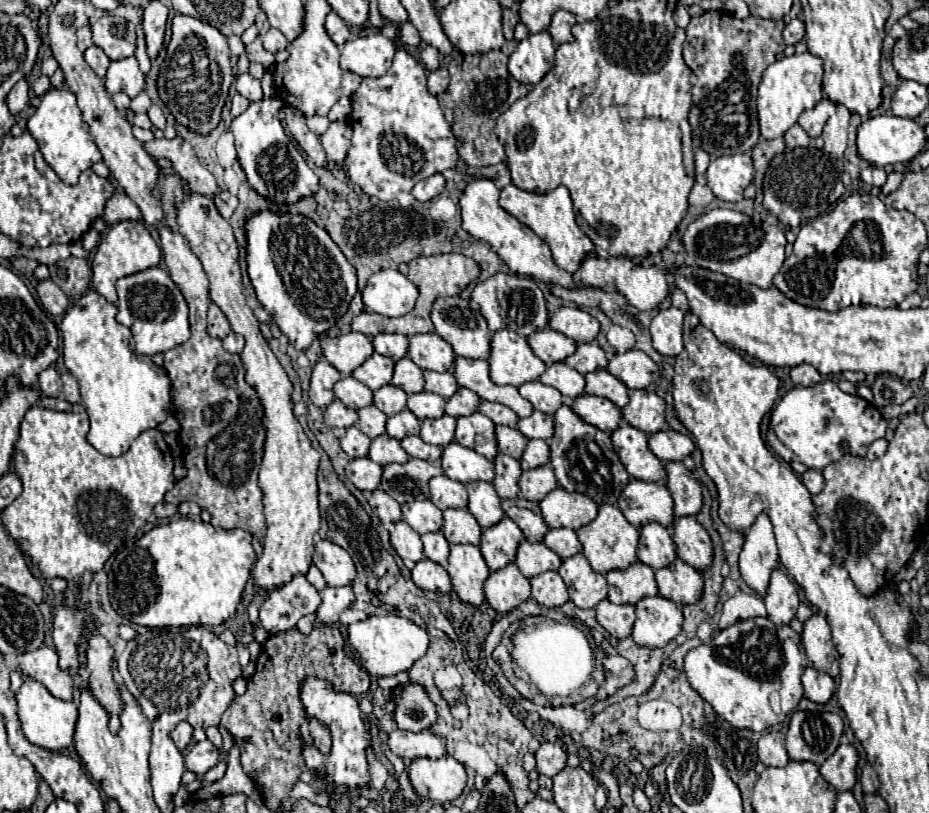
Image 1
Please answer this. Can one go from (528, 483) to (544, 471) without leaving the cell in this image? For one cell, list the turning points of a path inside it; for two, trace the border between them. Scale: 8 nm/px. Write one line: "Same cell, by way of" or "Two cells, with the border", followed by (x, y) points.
Same cell, by way of (535, 480)

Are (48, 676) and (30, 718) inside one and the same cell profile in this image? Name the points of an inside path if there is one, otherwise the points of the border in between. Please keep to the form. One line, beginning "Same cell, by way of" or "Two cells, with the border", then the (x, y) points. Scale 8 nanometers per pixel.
Two cells, with the border (24, 677), (35, 679), (39, 684), (43, 684), (55, 698), (66, 701), (76, 700)

